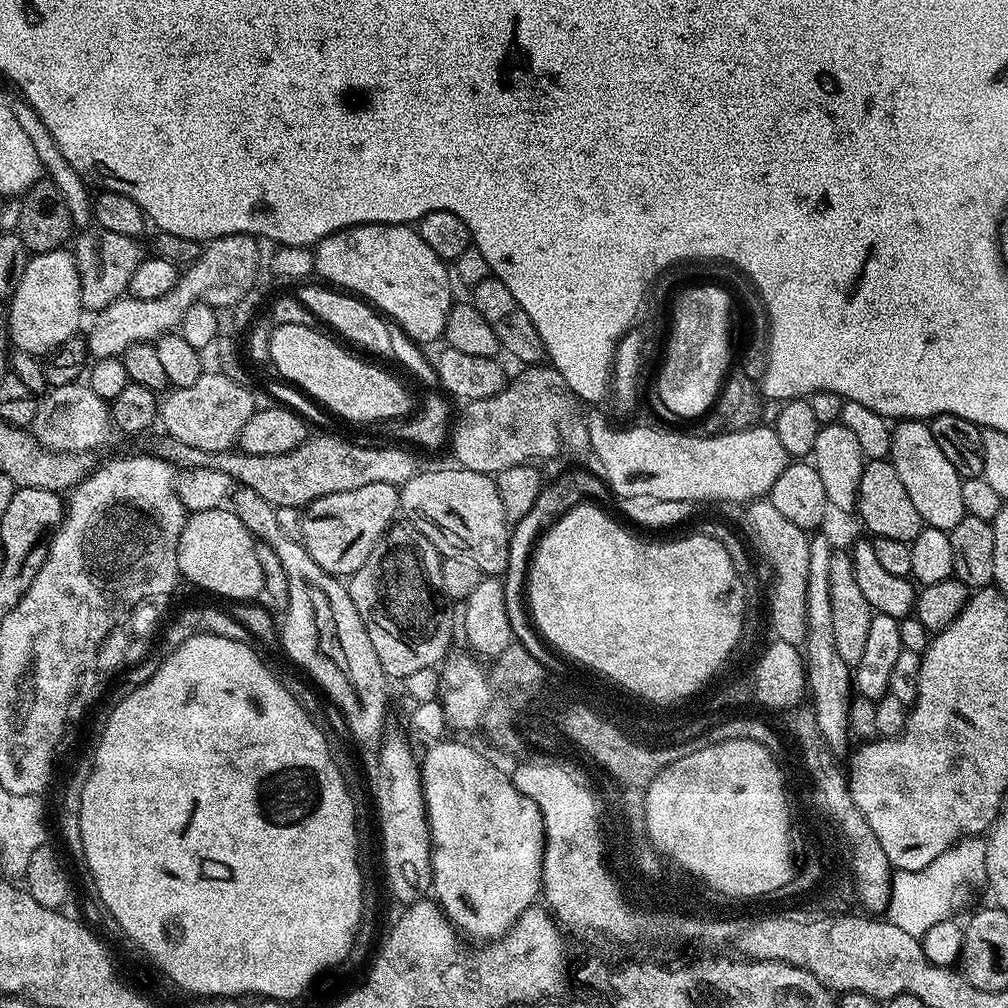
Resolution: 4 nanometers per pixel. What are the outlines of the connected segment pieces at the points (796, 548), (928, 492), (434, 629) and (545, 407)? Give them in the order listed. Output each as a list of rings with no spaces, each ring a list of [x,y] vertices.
[[[770,498],[751,501],[747,508],[748,524],[765,558],[772,563],[771,635],[787,644],[803,645],[806,638],[806,574],[810,574],[809,533],[789,522]]]
[[[902,420],[892,428],[890,459],[894,470],[898,470],[898,478],[902,478],[902,486],[906,486],[906,494],[910,494],[910,502],[914,502],[927,527],[949,533],[962,522],[966,515],[962,506],[962,478],[946,454],[942,454],[938,442],[934,442],[932,429],[925,421]]]
[[[396,522],[380,537],[370,558],[366,558],[366,562],[362,562],[359,570],[347,581],[346,587],[362,618],[362,626],[366,626],[366,634],[370,634],[370,646],[374,646],[382,670],[393,681],[404,682],[418,670],[435,669],[453,647],[449,599],[438,587],[441,559],[441,552],[433,546],[430,538],[426,538],[426,534],[407,522]]]
[[[547,363],[535,366],[524,366],[516,377],[505,383],[504,389],[490,398],[473,400],[467,405],[464,413],[459,413],[450,432],[450,449],[457,465],[466,470],[495,474],[510,466],[529,462],[541,462],[556,456],[560,451],[572,448],[583,448],[588,444],[588,430],[582,416],[576,413],[578,401],[576,395],[566,386],[566,378],[558,374]]]

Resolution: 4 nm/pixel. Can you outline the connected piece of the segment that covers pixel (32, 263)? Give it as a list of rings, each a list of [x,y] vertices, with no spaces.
[[[67,247],[29,255],[26,270],[14,290],[12,299],[6,305],[11,347],[18,352],[29,352],[43,357],[44,353],[54,350],[54,346],[62,346],[62,342],[66,342],[66,338],[75,336],[81,331],[80,312],[82,313],[80,279],[75,255]]]

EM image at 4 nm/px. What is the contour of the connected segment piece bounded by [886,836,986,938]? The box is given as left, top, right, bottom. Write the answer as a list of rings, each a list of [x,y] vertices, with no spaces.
[[[967,836],[960,840],[950,850],[944,852],[942,865],[949,872],[948,880],[936,880],[936,864],[926,866],[922,870],[897,871],[892,877],[892,889],[890,890],[890,902],[886,918],[894,926],[906,930],[906,934],[923,938],[926,930],[934,926],[940,920],[949,919],[952,911],[963,902],[968,884],[960,880],[959,872],[966,875],[976,875],[978,878],[986,877],[986,843],[981,837]]]

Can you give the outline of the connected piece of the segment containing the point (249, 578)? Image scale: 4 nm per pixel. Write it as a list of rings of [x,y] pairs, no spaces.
[[[221,506],[191,513],[176,540],[176,565],[183,579],[225,596],[228,602],[252,602],[265,591],[263,572],[255,553],[257,541],[231,507]]]

